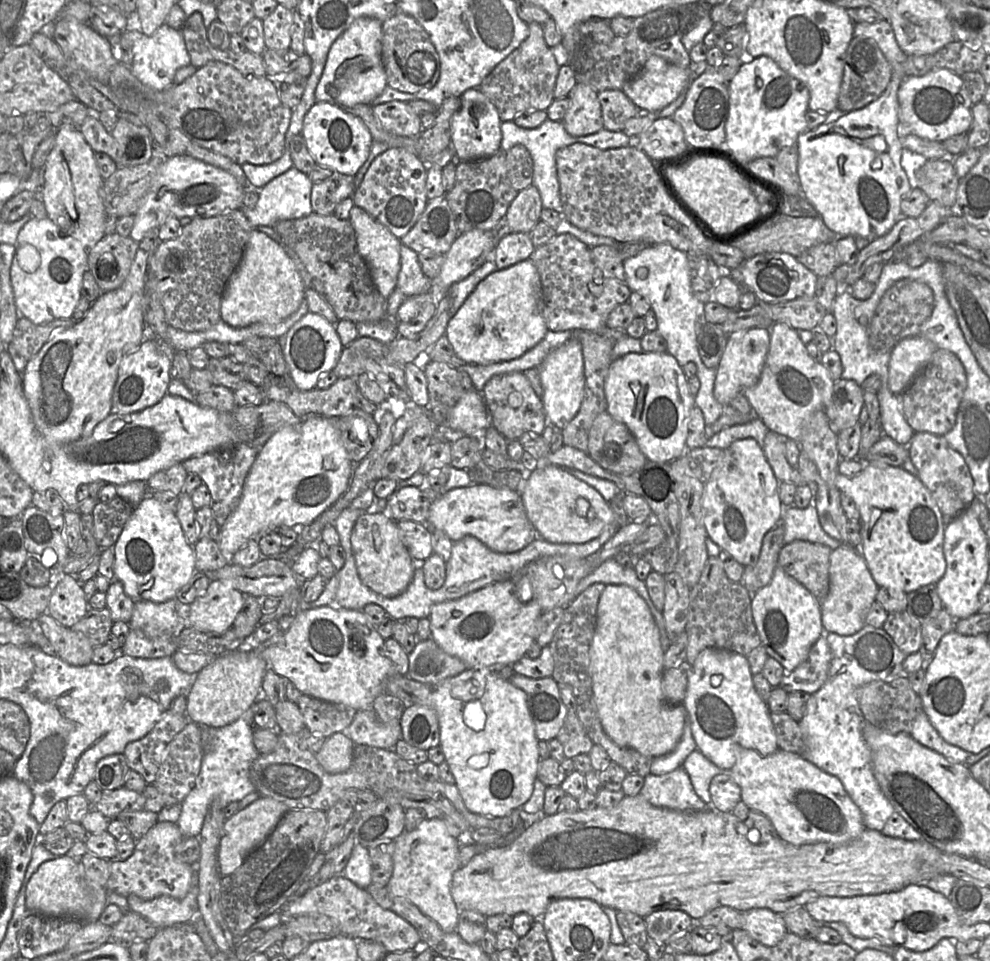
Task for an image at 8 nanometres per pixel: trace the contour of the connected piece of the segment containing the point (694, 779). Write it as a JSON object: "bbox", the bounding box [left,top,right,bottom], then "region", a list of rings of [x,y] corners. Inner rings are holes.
{"bbox":[682,749,722,805],"region":[[[698,749],[688,755],[682,767],[688,774],[695,793],[703,802],[710,805],[710,782],[714,776],[722,773],[721,769],[712,763]]]}

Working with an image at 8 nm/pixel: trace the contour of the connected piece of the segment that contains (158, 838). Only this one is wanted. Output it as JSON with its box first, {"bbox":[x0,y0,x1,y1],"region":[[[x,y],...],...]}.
{"bbox":[107,822,196,900],"region":[[[157,822],[147,833],[136,840],[132,855],[124,861],[110,861],[110,876],[107,882],[108,892],[124,897],[135,895],[143,900],[152,900],[159,896],[183,899],[196,885],[196,865],[179,862],[175,858],[175,847],[184,839],[178,825],[171,822]]]}

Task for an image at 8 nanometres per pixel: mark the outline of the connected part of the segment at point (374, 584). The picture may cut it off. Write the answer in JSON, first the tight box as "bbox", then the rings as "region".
{"bbox":[351,513,416,597],"region":[[[363,513],[351,532],[351,544],[360,580],[374,592],[388,597],[402,594],[413,579],[416,562],[400,540],[397,523],[383,513]]]}

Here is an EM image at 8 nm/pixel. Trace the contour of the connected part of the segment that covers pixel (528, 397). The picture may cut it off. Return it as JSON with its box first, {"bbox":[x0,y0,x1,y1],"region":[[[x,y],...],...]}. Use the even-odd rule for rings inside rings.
{"bbox":[481,372,547,441],"region":[[[523,372],[495,375],[488,380],[481,391],[493,425],[508,441],[519,439],[526,431],[542,434],[547,425],[543,403]]]}

